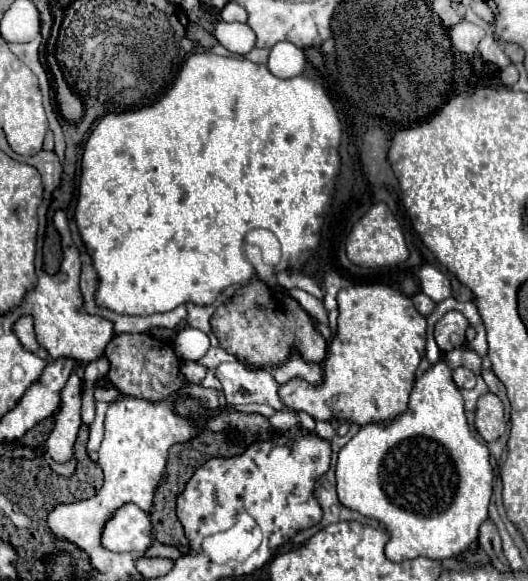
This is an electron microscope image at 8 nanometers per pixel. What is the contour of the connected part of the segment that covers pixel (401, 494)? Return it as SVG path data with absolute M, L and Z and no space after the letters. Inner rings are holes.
M444 361L432 365L414 385L412 393L410 393L410 403L408 409L398 417L398 421L392 421L388 425L364 425L360 427L360 431L340 449L338 453L338 463L336 463L336 485L338 485L338 499L344 507L354 509L366 517L374 517L378 519L386 531L390 533L390 541L386 545L386 557L394 563L402 563L408 559L416 559L416 557L430 557L430 559L448 559L452 555L458 555L460 551L464 551L472 541L476 541L478 537L478 527L480 523L488 517L488 505L490 505L490 497L492 497L492 467L490 467L490 453L488 447L478 443L466 423L466 415L464 415L464 399L460 395L460 389L456 387L456 383L452 381L452 371L448 375L448 365Z

